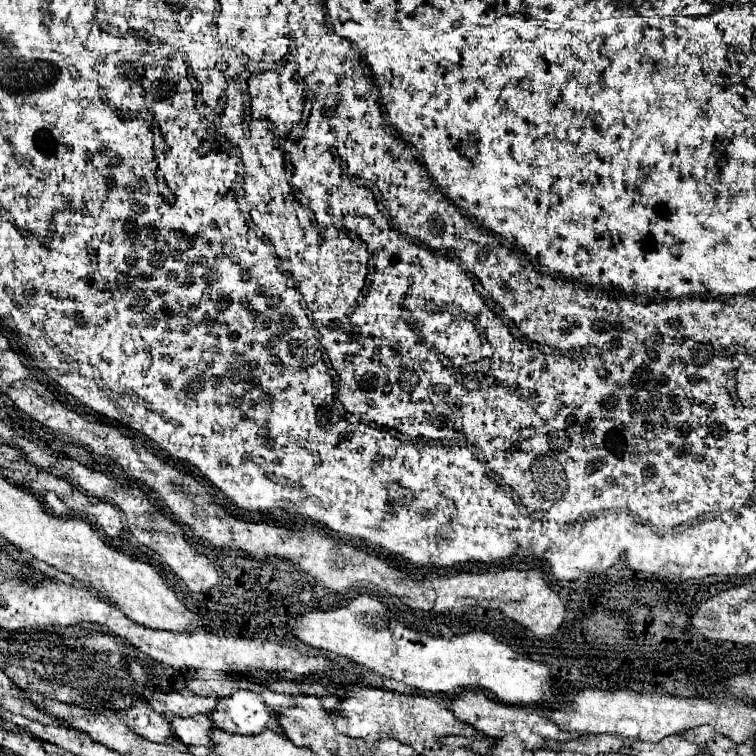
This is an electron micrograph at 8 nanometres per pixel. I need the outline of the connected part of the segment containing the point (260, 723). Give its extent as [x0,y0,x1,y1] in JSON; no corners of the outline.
[208,690,282,734]

